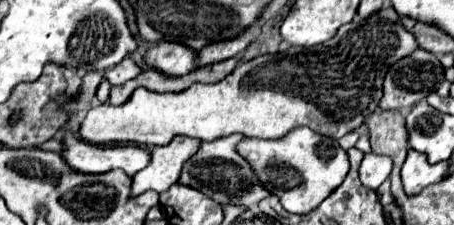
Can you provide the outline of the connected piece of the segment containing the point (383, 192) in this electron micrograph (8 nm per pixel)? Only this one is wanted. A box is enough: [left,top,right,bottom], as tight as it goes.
[376,179,394,206]

